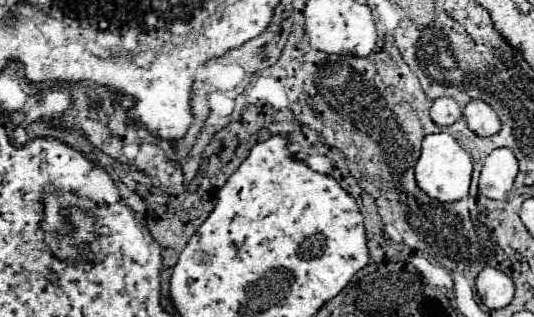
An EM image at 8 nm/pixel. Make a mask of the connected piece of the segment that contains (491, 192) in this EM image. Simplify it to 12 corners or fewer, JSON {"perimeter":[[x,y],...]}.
{"perimeter":[[494,150],[482,166],[480,192],[502,200],[510,192],[518,160]]}

